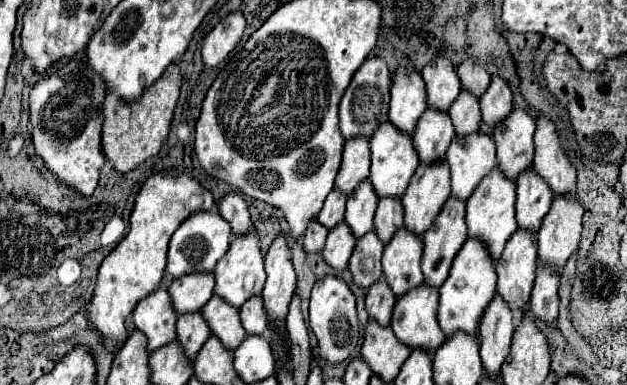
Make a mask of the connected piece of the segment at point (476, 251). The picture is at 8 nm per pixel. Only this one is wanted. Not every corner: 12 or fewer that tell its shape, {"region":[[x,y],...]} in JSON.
{"region":[[465,241],[439,289],[445,337],[479,339],[495,297],[493,261]]}

